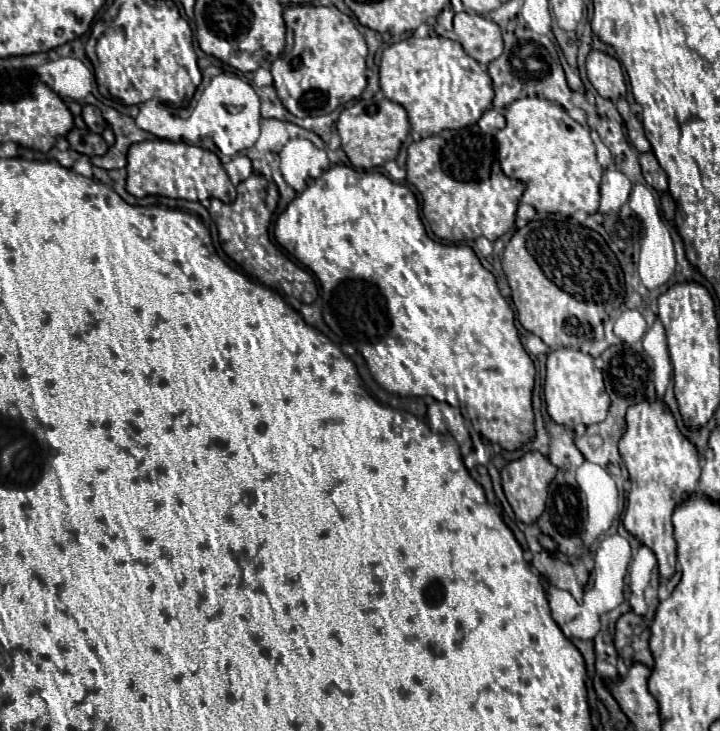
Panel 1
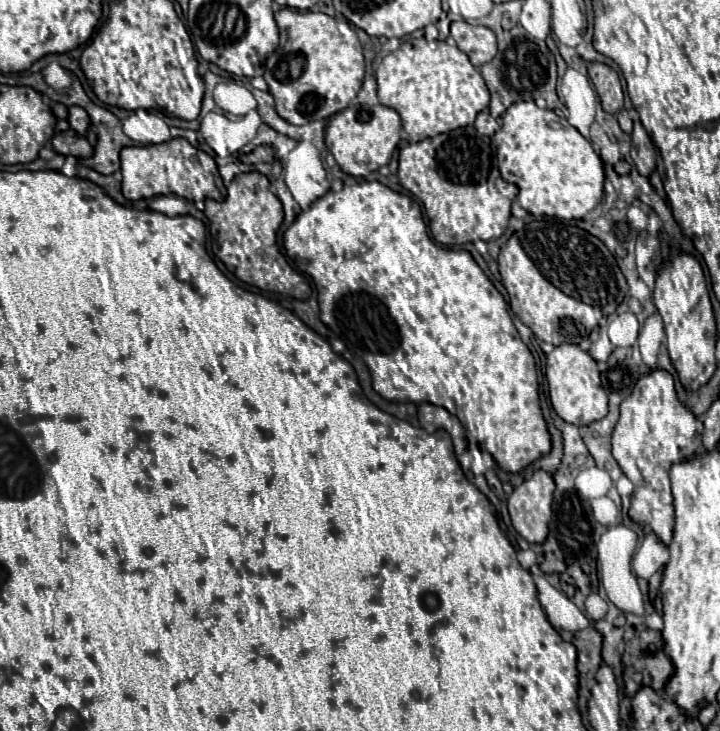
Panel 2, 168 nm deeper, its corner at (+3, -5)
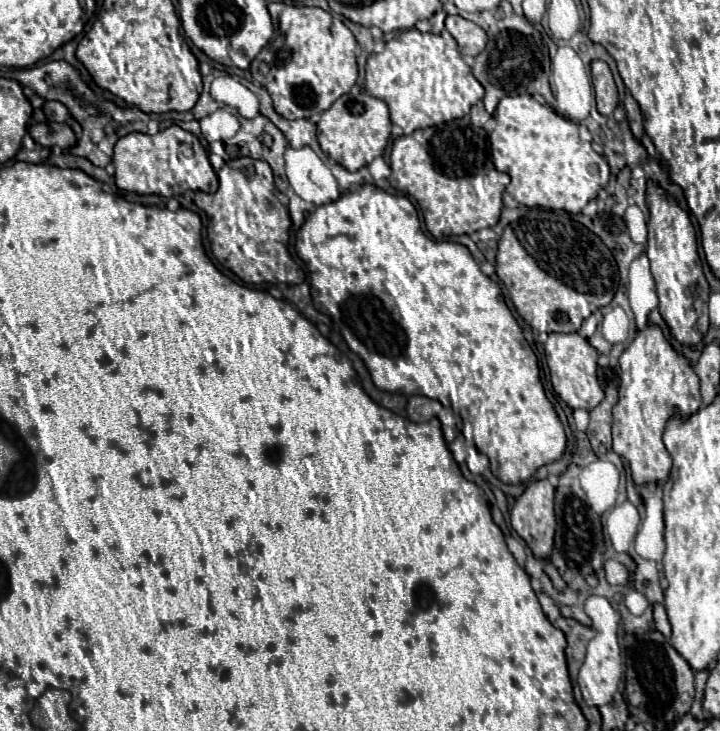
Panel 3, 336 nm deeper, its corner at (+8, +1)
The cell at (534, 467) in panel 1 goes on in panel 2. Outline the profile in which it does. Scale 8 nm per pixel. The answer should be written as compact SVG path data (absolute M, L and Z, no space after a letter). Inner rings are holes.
M536 471L508 497L508 511L514 529L528 543L544 543L552 519L554 479L546 471Z

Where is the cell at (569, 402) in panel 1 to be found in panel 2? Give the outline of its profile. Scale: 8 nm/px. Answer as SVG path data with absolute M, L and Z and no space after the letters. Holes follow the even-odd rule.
M562 343L554 347L546 361L546 377L550 385L550 399L556 413L572 425L590 425L608 413L608 397L600 385L600 371L596 361L578 345Z

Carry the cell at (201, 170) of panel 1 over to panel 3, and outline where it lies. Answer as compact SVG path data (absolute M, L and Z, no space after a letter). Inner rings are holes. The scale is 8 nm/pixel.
M171 125L157 135L133 132L121 137L115 143L113 165L117 187L139 195L155 193L161 197L177 197L185 191L211 191L211 187L215 191L219 187L205 147L193 133L183 131L179 125Z

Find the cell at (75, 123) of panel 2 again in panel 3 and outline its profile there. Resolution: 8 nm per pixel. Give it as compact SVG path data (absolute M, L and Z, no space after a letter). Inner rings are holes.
M47 101L43 111L49 121L57 121L57 123L65 123L69 117L69 109L65 105L61 105L59 101Z

